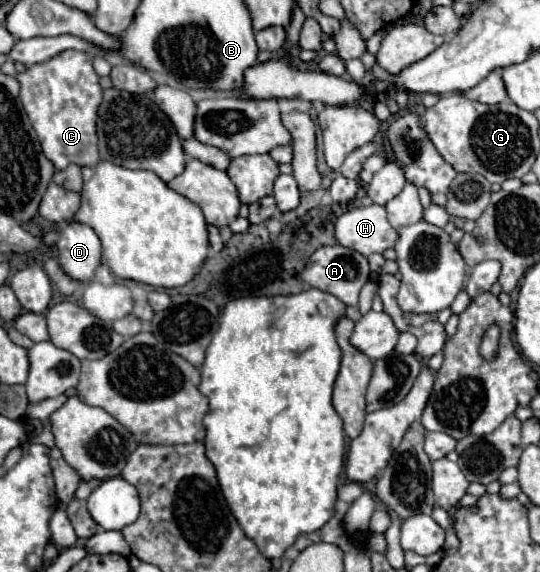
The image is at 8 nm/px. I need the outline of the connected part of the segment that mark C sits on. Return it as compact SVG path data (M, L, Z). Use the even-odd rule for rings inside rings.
M66 50L48 62L28 66L24 72L16 74L16 78L20 82L20 102L54 170L64 170L68 164L96 166L100 162L96 112L102 102L102 86L92 68L92 56L78 50Z

